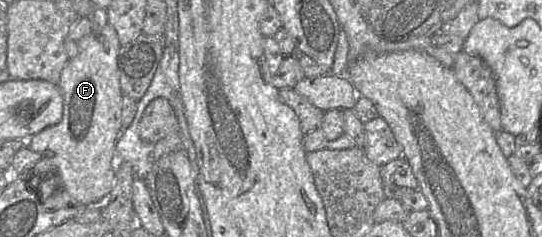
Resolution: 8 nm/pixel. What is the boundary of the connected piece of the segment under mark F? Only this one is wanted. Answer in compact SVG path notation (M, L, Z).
M107 23L100 31L92 31L79 41L79 52L64 67L58 84L63 96L61 121L34 135L28 147L52 160L57 167L64 189L76 201L84 205L102 204L113 189L116 177L116 144L123 133L122 91L118 54L120 42L115 28Z

